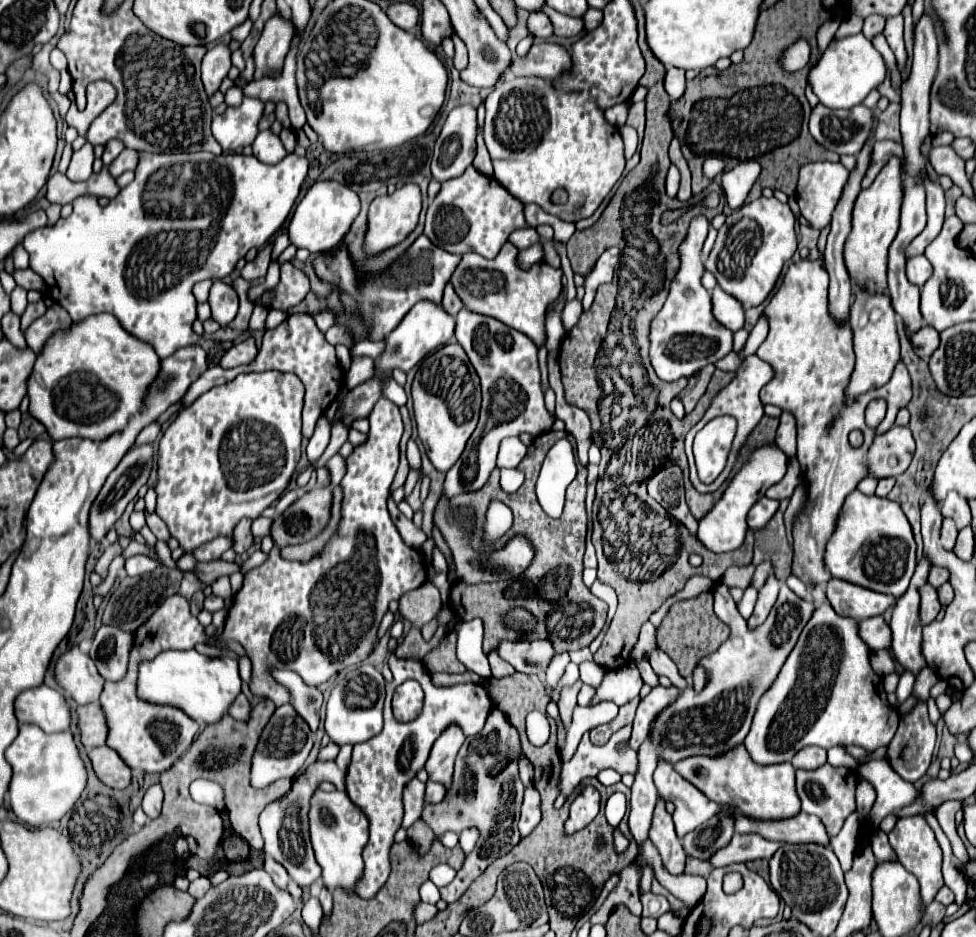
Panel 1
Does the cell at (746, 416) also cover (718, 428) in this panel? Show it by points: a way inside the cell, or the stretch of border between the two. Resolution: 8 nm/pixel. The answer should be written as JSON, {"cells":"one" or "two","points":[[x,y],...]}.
{"cells":"two","points":[[697,433],[707,423],[709,423],[711,419],[714,419],[715,417],[720,417],[721,415],[725,415]]}

